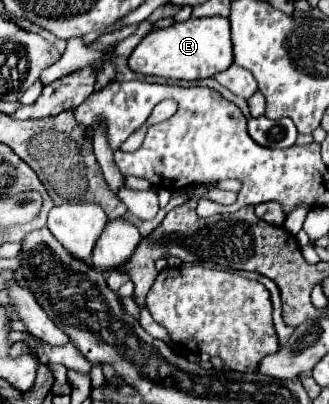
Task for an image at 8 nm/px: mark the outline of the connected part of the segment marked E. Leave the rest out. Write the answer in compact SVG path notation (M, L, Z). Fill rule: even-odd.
M205 17L205 19L187 19L175 23L167 29L153 31L143 37L129 57L131 71L139 75L159 75L165 79L183 79L195 81L213 77L219 71L225 71L233 63L233 49L229 37L229 19L225 17Z

